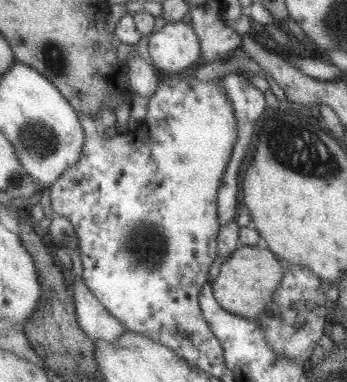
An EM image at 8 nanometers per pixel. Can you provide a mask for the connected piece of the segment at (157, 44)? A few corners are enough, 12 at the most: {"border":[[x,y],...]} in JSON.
{"border":[[158,24],[146,50],[160,74],[184,75],[200,45],[190,25]]}

